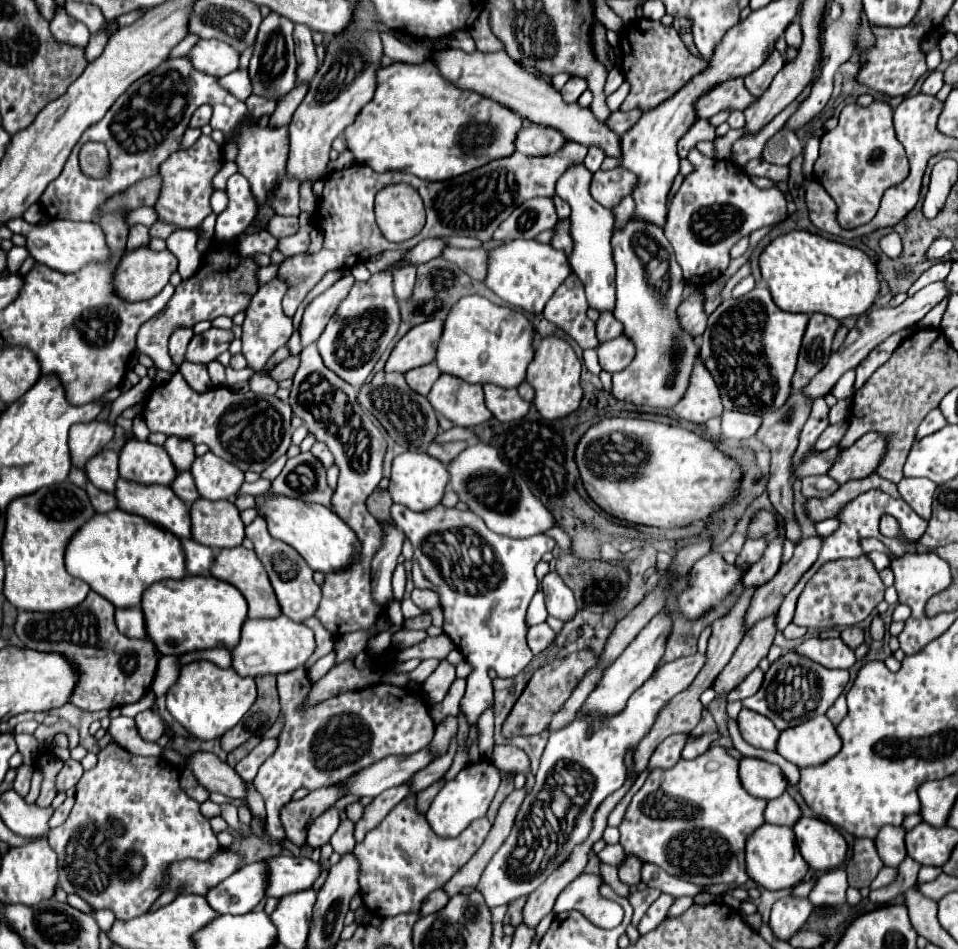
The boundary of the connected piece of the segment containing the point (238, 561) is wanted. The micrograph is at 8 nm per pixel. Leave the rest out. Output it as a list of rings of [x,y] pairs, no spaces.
[[[239,545],[239,547],[219,551],[209,573],[221,581],[235,585],[243,593],[243,597],[247,599],[247,605],[249,605],[249,613],[247,613],[249,617],[277,617],[277,615],[281,615],[273,587],[271,587],[267,573],[265,573],[265,569],[253,549],[245,549],[243,545]]]

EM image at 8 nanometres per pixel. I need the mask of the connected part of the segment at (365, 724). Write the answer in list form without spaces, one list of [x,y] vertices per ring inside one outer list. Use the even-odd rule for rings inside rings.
[[[299,665],[293,671],[279,673],[277,675],[277,689],[279,689],[279,699],[281,699],[281,713],[285,715],[285,723],[281,733],[277,735],[277,749],[271,757],[265,759],[265,763],[259,767],[259,773],[253,781],[253,787],[261,793],[265,807],[267,807],[267,835],[275,845],[281,845],[287,841],[283,823],[279,819],[281,809],[291,801],[293,793],[301,787],[307,787],[309,791],[325,787],[325,785],[335,785],[339,781],[345,781],[353,773],[373,765],[381,757],[389,755],[411,755],[423,747],[429,745],[435,733],[435,723],[427,713],[427,701],[409,689],[393,687],[393,685],[383,685],[377,683],[373,687],[361,689],[361,691],[349,691],[341,693],[329,701],[323,701],[321,705],[301,709],[305,701],[305,693],[309,693],[311,681],[307,679],[307,671],[303,665]]]

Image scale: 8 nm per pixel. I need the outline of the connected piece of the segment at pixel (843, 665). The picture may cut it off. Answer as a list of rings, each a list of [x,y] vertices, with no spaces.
[[[807,639],[797,647],[797,653],[803,657],[811,657],[813,661],[829,667],[829,669],[849,669],[856,663],[853,651],[839,639]]]

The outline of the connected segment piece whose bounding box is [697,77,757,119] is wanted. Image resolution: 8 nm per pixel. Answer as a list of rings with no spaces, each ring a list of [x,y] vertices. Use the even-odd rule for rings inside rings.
[[[733,79],[733,81],[727,81],[725,85],[719,85],[717,89],[709,91],[705,97],[701,97],[701,103],[699,103],[699,117],[703,119],[709,119],[713,115],[717,115],[719,111],[745,111],[751,103],[755,103],[757,97],[753,97],[745,85],[743,85],[743,79]]]

